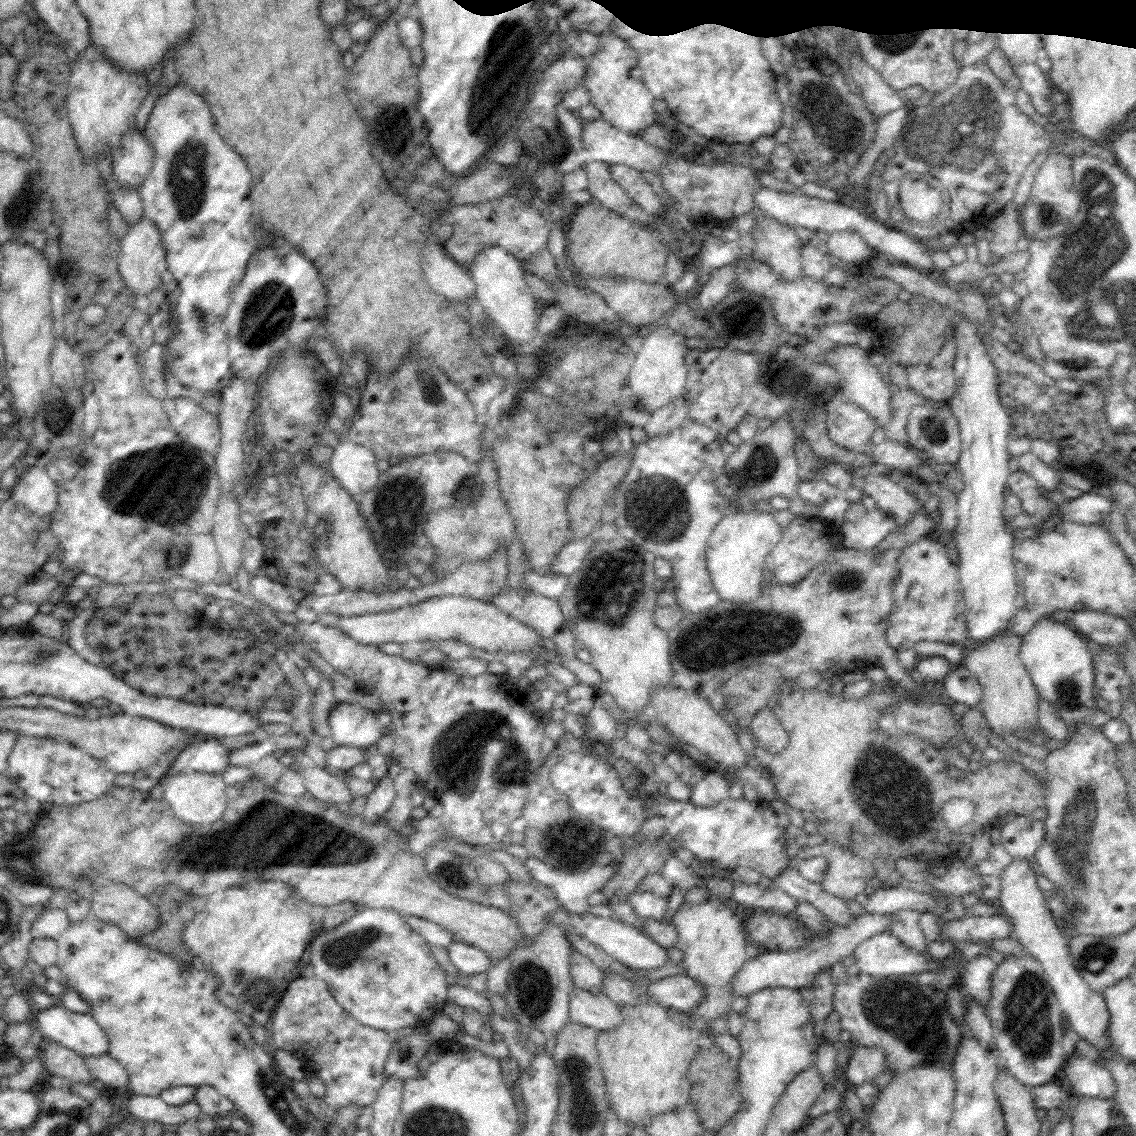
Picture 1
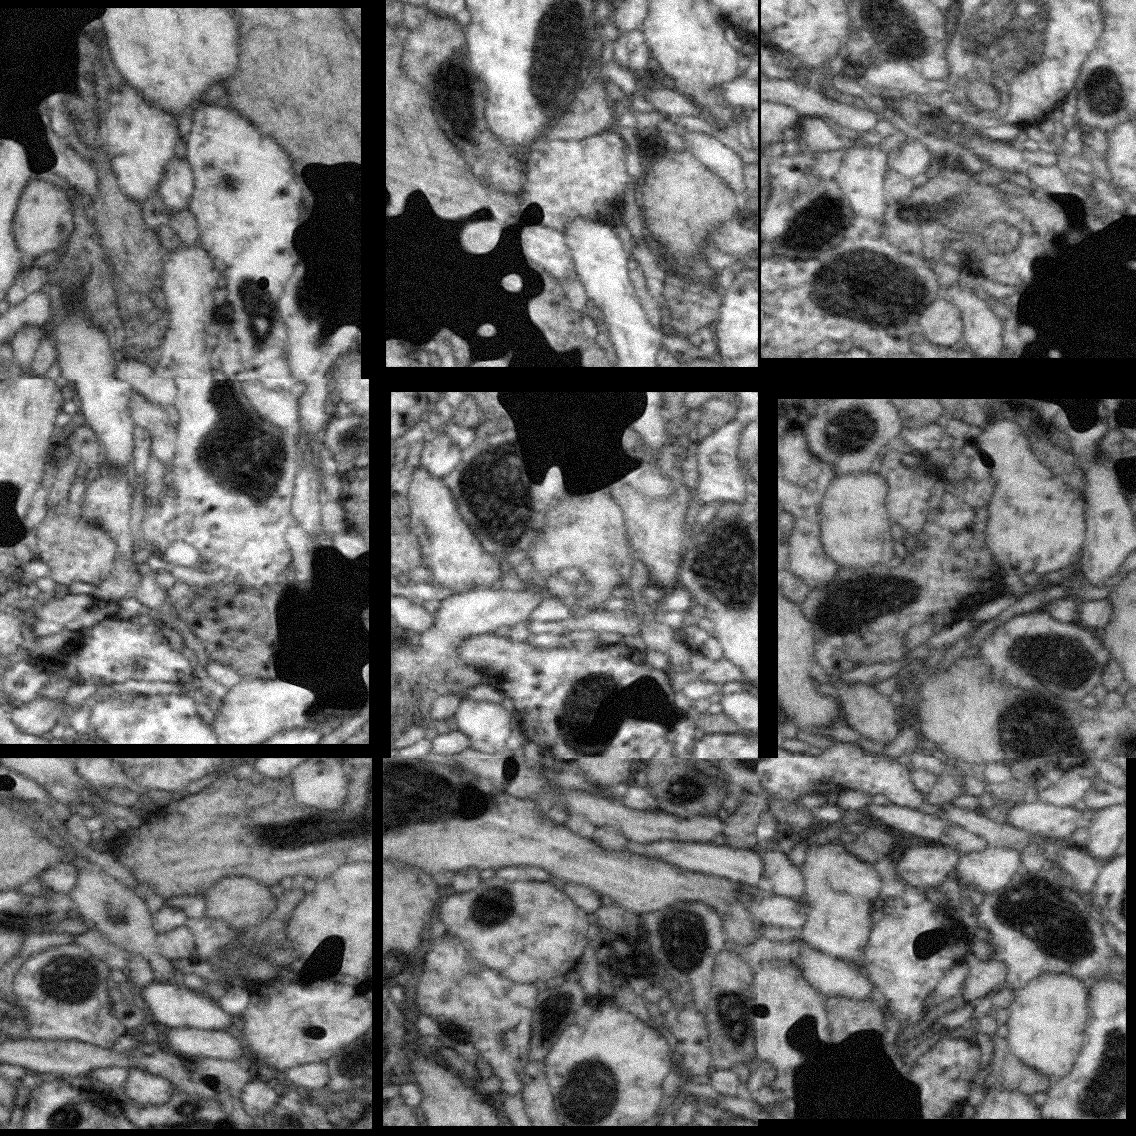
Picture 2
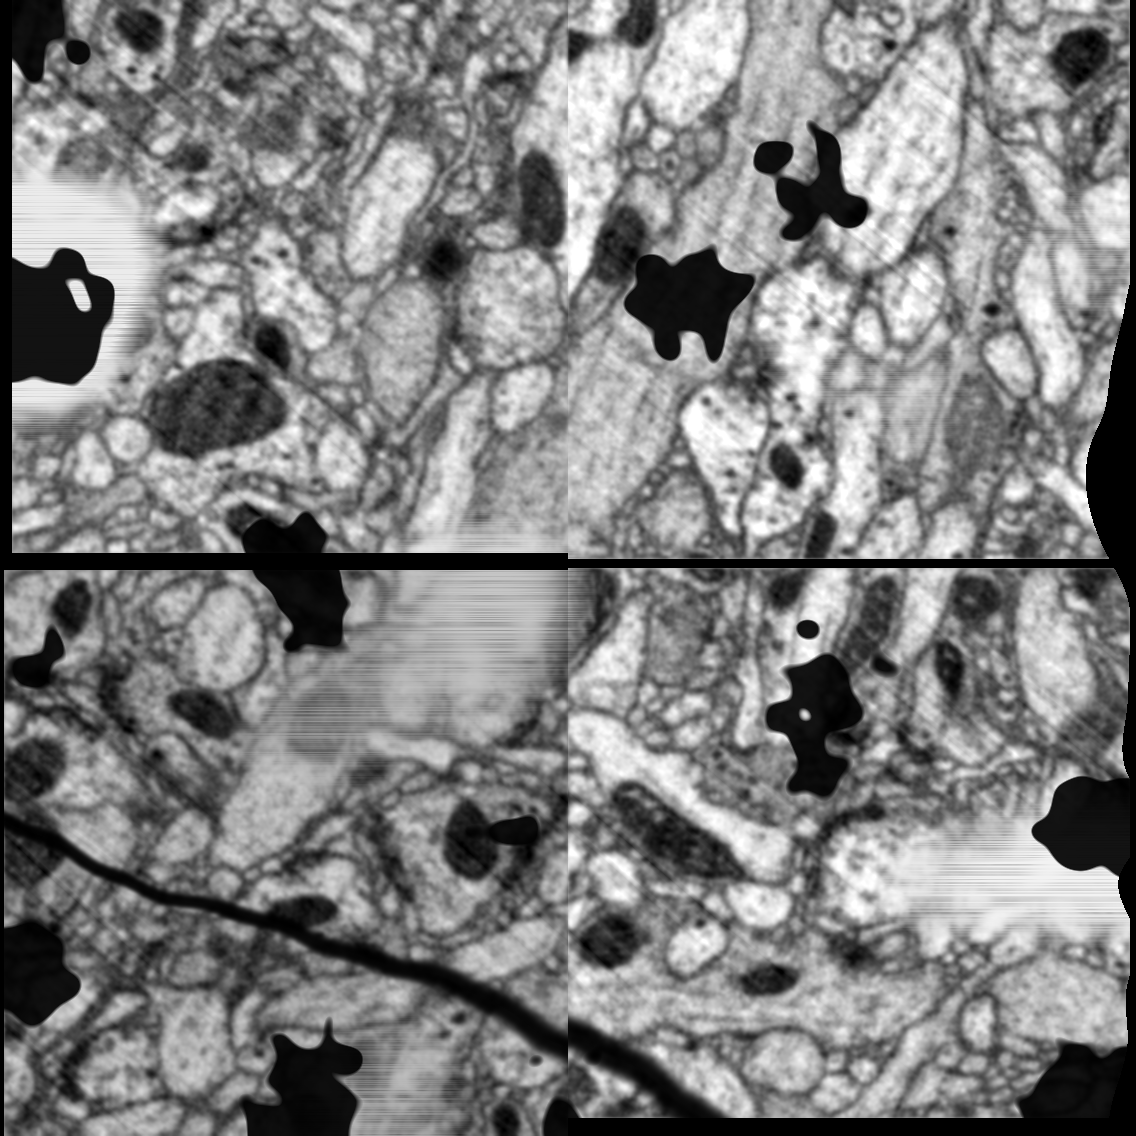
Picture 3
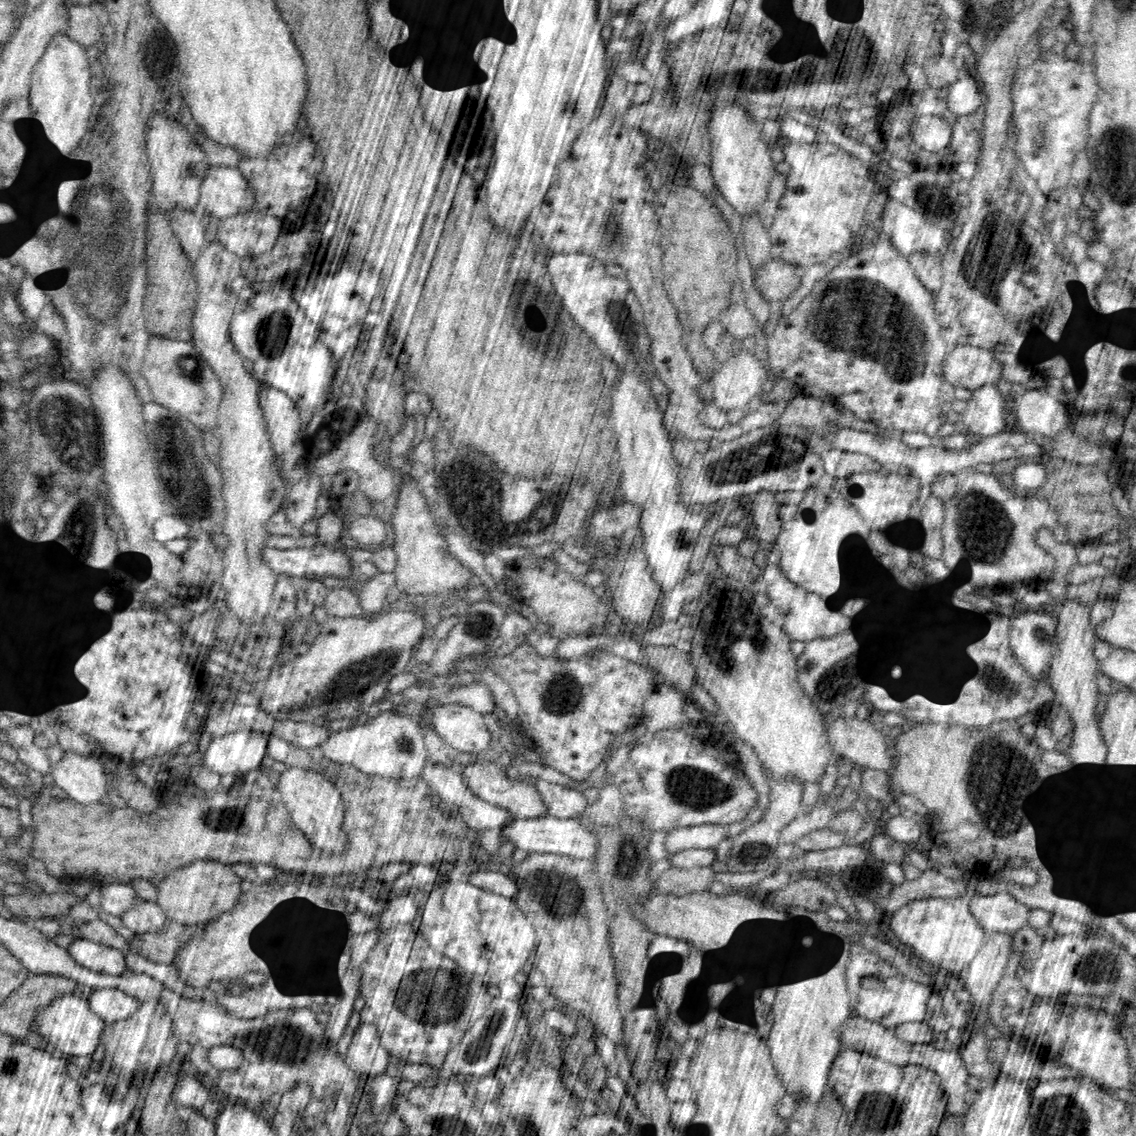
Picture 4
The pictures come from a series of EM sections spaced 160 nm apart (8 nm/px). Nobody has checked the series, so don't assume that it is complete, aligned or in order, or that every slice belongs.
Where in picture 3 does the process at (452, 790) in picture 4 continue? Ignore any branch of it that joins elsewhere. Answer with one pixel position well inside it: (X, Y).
(568, 917)

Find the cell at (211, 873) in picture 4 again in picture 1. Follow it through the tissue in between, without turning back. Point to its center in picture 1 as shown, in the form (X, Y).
(117, 904)

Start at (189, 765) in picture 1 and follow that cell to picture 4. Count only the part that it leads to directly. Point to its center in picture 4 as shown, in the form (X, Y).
(239, 753)

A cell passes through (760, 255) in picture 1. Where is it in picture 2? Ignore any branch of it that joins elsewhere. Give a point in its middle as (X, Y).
(865, 290)

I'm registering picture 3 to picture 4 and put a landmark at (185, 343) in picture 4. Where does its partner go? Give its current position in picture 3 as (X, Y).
(878, 512)

